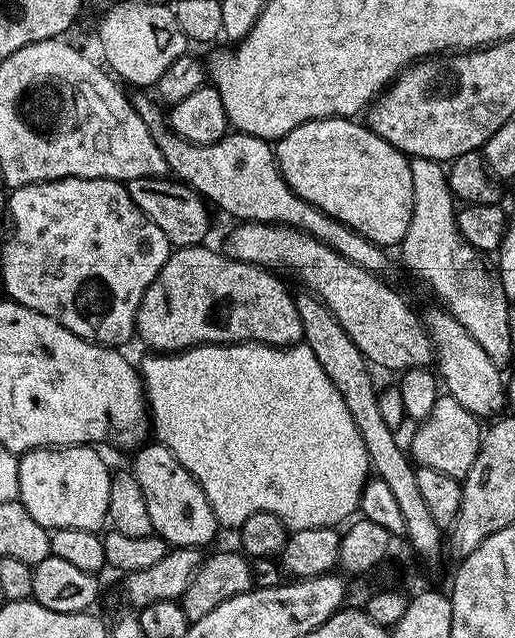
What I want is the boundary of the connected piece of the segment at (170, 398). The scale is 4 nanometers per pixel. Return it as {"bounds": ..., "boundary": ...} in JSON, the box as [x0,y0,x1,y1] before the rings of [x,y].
{"bounds":[140,342,371,531],"boundary":[[[236,342],[225,346],[191,346],[189,350],[177,352],[154,352],[140,362],[140,377],[144,387],[148,414],[152,419],[152,430],[157,441],[166,446],[188,468],[188,472],[200,484],[204,496],[208,496],[208,504],[216,516],[219,527],[237,528],[256,512],[272,512],[291,531],[304,528],[320,528],[321,526],[337,527],[338,522],[345,523],[350,513],[358,510],[358,502],[362,499],[362,489],[371,477],[370,460],[364,448],[364,440],[360,440],[360,432],[356,432],[356,424],[352,424],[352,412],[344,404],[344,396],[336,392],[336,384],[320,368],[320,360],[312,356],[312,348],[304,344],[296,346],[264,346],[261,342]]]}

